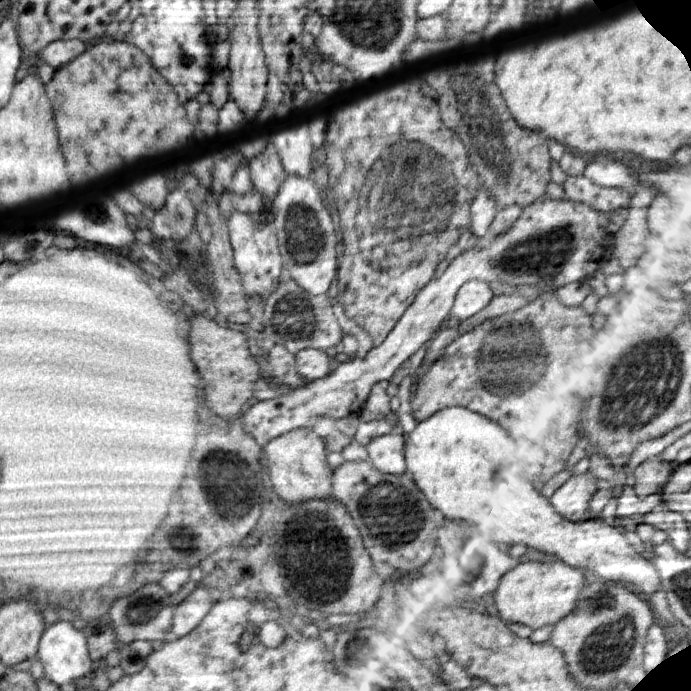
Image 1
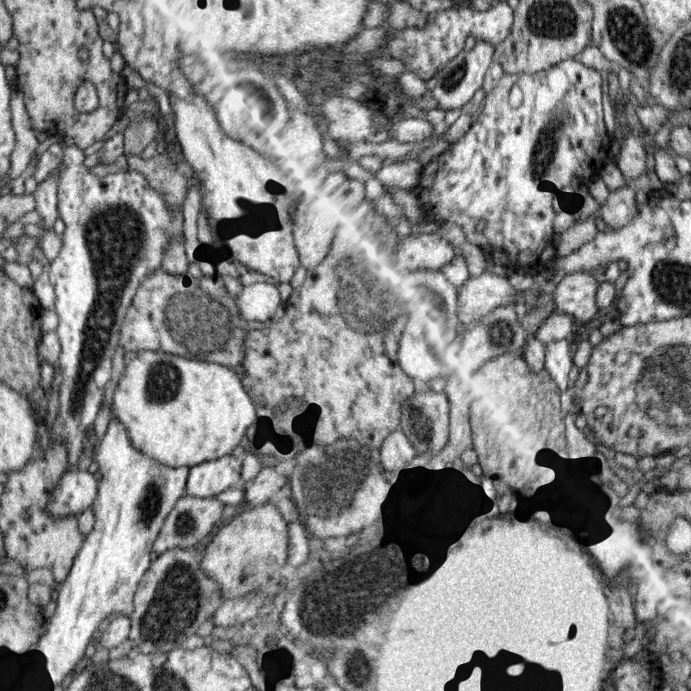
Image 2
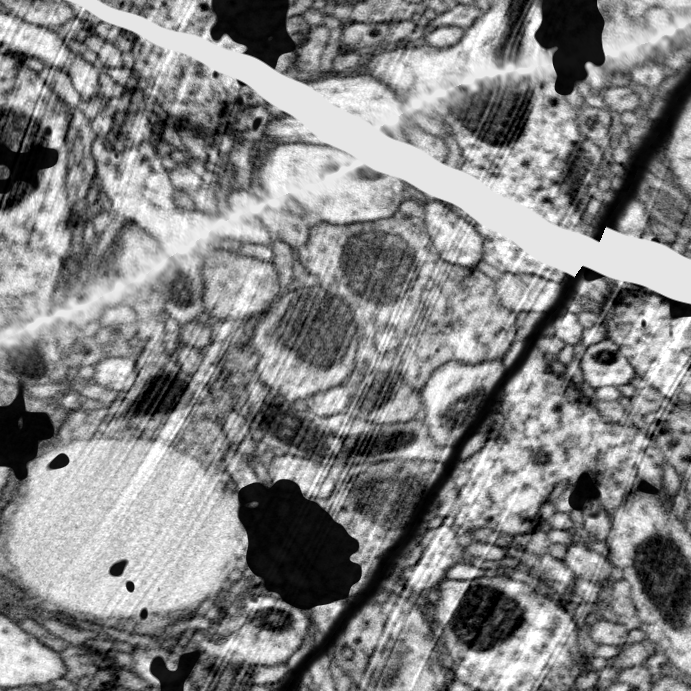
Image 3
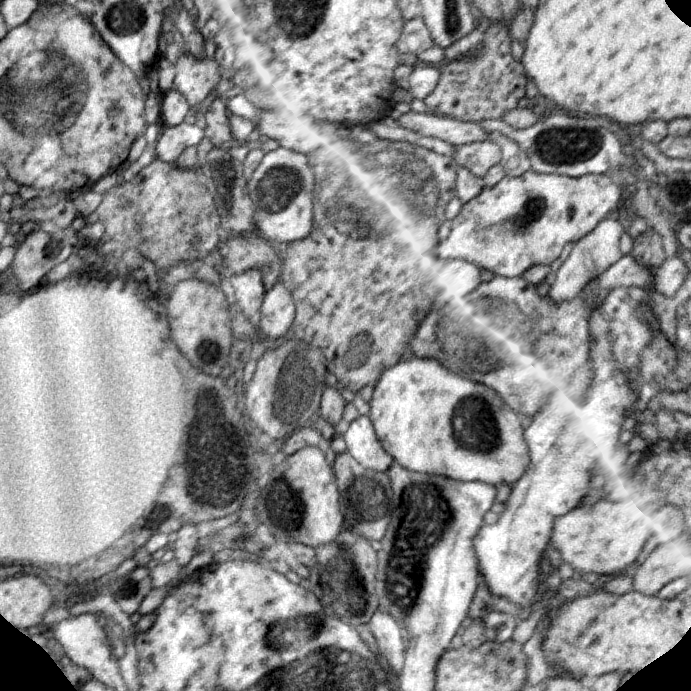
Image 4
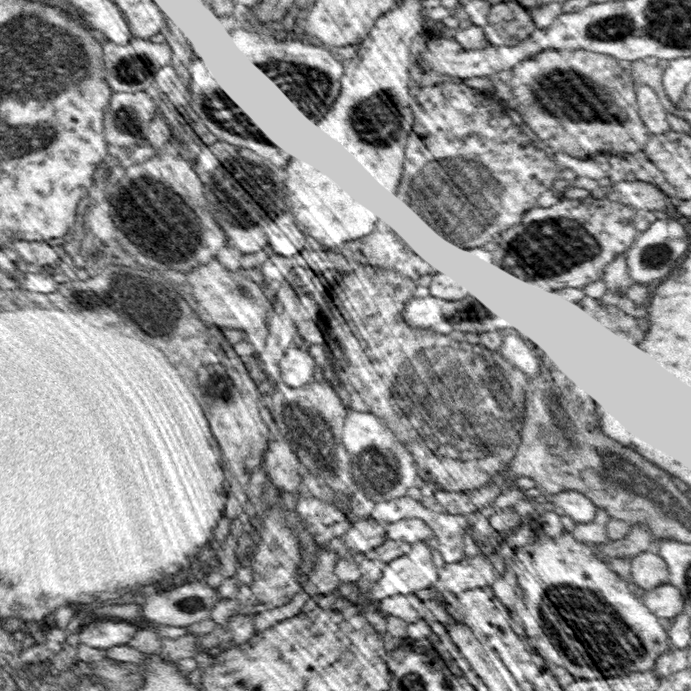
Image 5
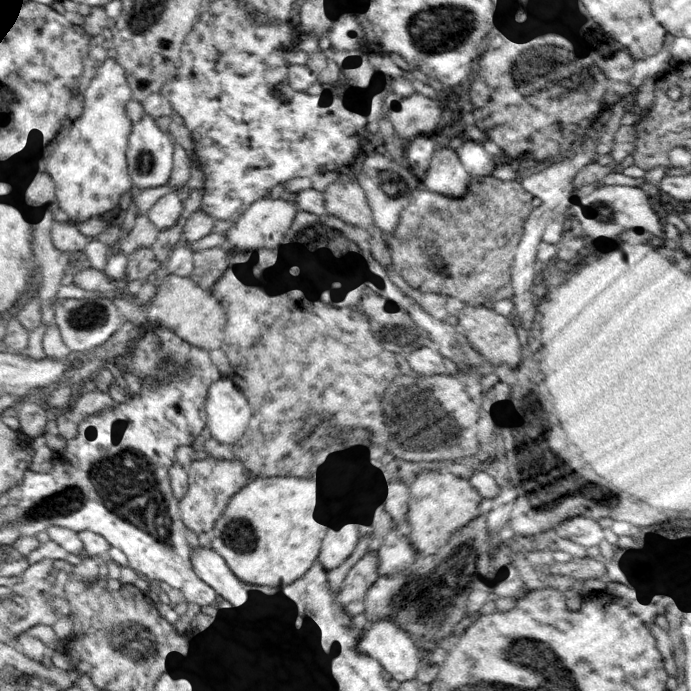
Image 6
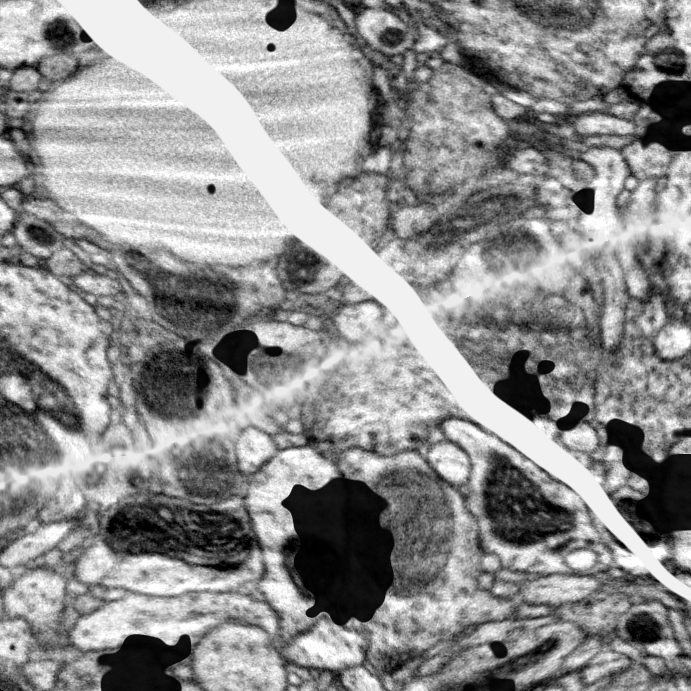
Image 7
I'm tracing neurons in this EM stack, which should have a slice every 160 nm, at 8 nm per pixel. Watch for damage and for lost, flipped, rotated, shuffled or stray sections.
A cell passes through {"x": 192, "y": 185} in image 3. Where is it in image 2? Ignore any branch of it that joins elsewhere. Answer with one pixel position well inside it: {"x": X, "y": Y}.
{"x": 189, "y": 522}

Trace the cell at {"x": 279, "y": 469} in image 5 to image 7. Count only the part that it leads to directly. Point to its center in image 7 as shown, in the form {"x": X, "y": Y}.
{"x": 408, "y": 224}

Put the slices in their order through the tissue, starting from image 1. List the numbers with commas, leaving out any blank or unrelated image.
1, 5, 7, 4, 2, 6, 3

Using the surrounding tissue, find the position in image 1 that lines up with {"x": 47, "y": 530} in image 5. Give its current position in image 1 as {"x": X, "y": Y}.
{"x": 11, "y": 349}

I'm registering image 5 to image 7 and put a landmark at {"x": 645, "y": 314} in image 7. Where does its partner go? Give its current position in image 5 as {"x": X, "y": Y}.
{"x": 533, "y": 486}

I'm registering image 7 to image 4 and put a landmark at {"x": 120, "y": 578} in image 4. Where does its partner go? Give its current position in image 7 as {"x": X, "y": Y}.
{"x": 52, "y": 239}

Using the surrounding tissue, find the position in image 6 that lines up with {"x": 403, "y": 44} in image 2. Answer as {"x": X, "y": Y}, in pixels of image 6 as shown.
{"x": 77, "y": 184}

